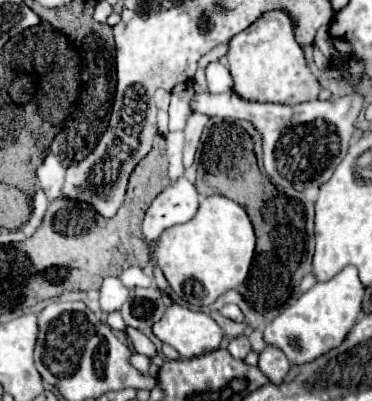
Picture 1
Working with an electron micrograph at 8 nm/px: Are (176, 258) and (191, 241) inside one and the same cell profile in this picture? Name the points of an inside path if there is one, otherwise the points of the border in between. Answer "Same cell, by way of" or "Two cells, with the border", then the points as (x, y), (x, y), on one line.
Same cell, by way of (181, 248)

